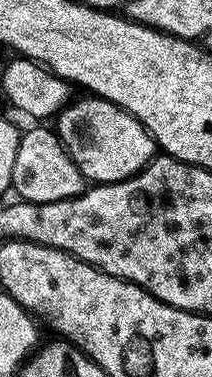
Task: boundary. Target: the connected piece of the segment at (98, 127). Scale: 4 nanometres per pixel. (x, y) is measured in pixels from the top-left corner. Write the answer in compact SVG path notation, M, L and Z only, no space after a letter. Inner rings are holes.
M91 100L95 102L79 102L76 101L74 104L68 105L66 107L65 112L58 115L57 122L59 122L59 126L57 125L57 133L60 139L67 140L67 137L71 134L71 118L83 118L83 123L80 124L79 127L76 128L75 131L71 134L71 142L69 141L69 149L71 151L71 159L77 164L77 168L81 168L81 172L83 175L87 177L88 183L91 184L106 184L109 182L124 182L125 180L129 180L133 176L137 176L143 169L146 168L151 162L155 161L157 157L157 147L155 144L155 137L150 134L150 132L145 129L142 124L140 124L133 115L127 113L127 111L121 109L119 106L115 105L114 102L108 102L106 100Z

